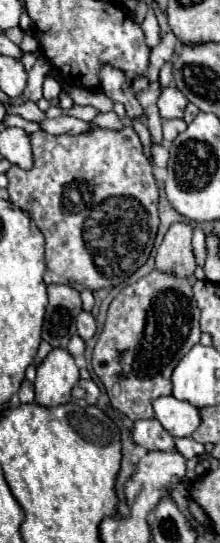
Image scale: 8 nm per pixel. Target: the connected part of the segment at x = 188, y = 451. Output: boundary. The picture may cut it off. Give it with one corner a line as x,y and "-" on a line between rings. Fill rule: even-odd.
178,438
176,440
176,452
182,454
186,460
190,460
190,458
204,452
204,444
200,444
200,442
192,440
192,438

